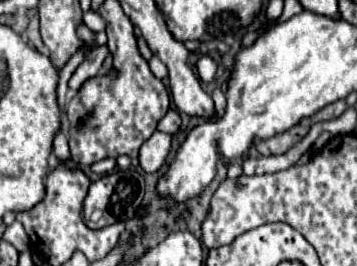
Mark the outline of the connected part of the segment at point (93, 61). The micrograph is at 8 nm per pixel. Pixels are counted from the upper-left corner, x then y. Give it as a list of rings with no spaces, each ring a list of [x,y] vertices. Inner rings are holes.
[[[97,45],[97,47],[85,57],[85,61],[75,69],[75,73],[73,73],[71,79],[69,79],[69,87],[71,87],[71,89],[79,89],[87,79],[95,77],[95,75],[99,73],[99,69],[101,69],[101,65],[103,65],[103,61],[105,61],[107,55],[109,55],[107,45]]]

